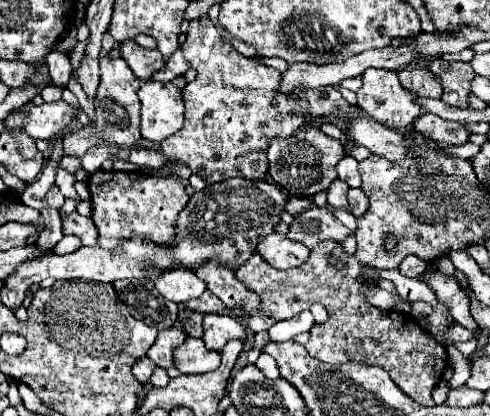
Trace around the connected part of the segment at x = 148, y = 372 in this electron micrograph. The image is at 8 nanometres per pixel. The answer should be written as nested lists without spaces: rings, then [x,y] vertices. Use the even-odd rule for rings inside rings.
[[[144,356],[142,360],[138,360],[138,362],[134,364],[132,374],[134,374],[140,382],[148,382],[150,376],[152,376],[152,372],[154,372],[154,368],[156,368],[156,364],[154,364],[148,356]]]

